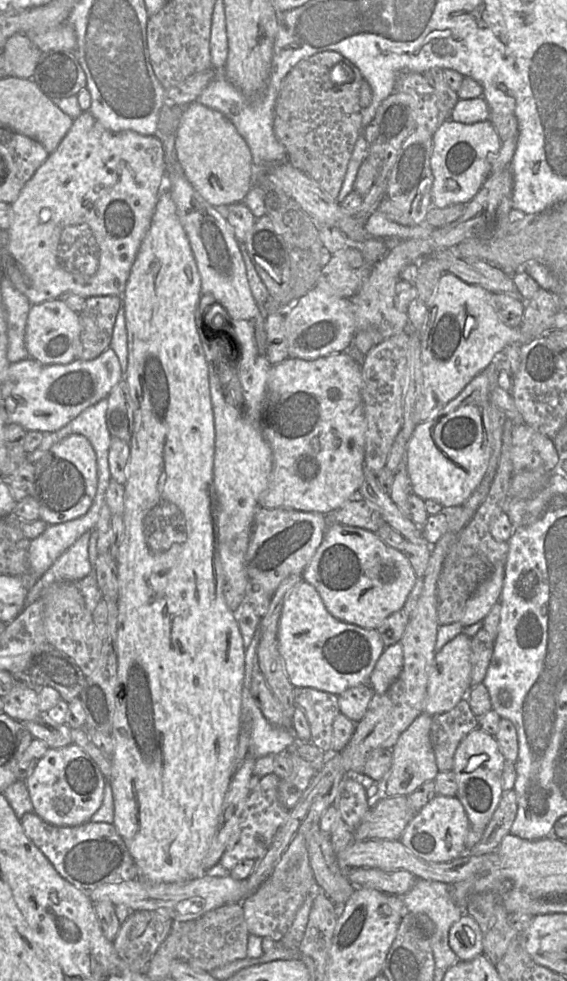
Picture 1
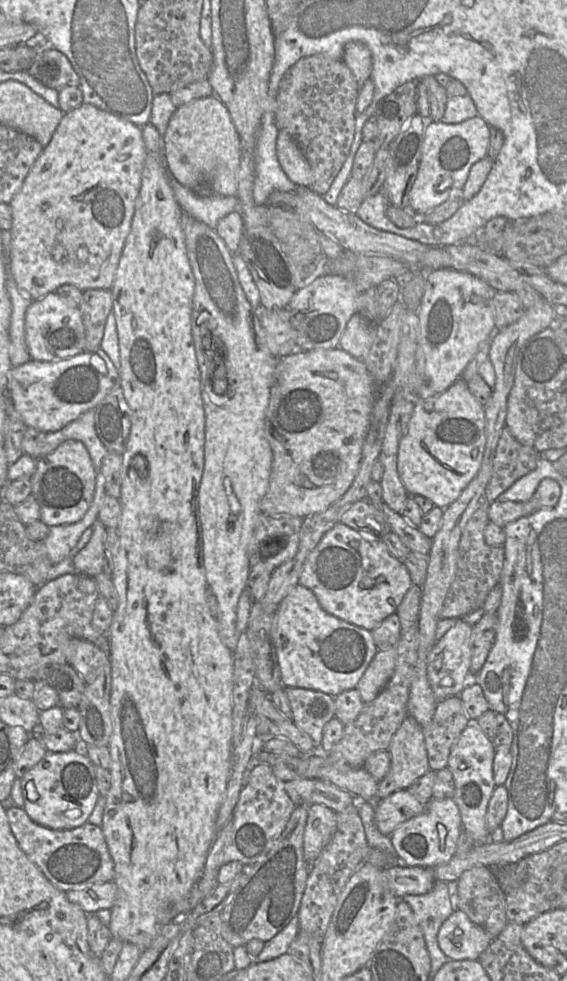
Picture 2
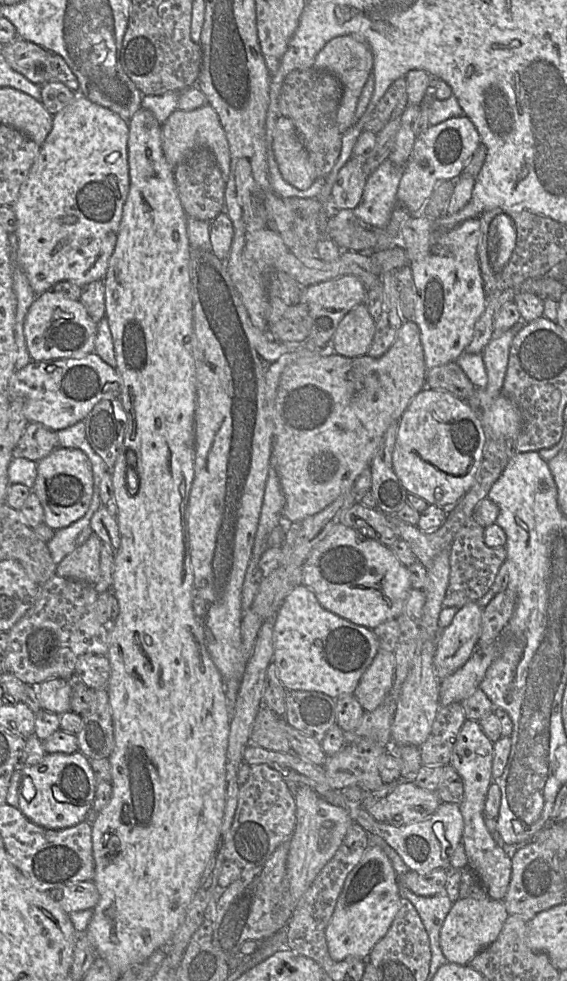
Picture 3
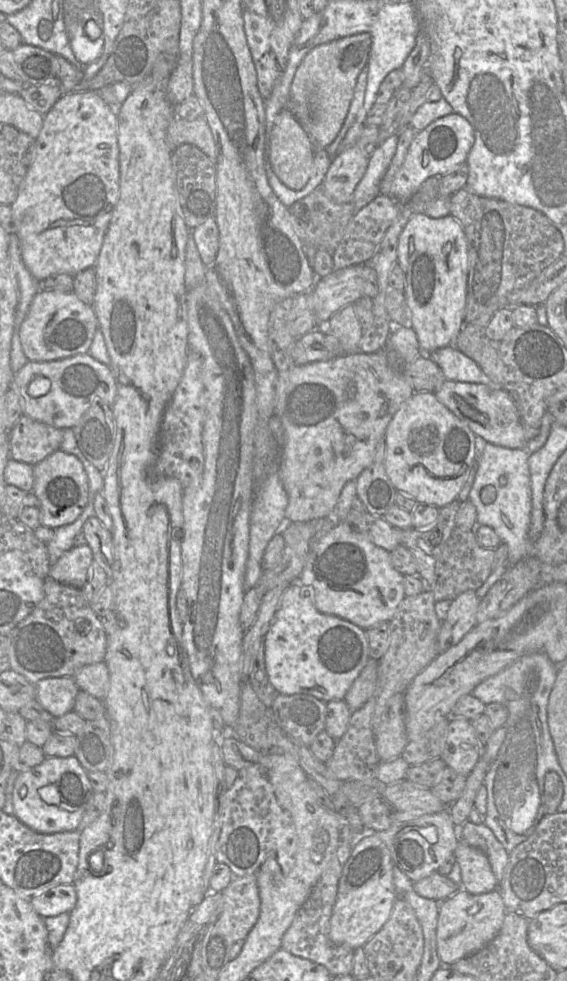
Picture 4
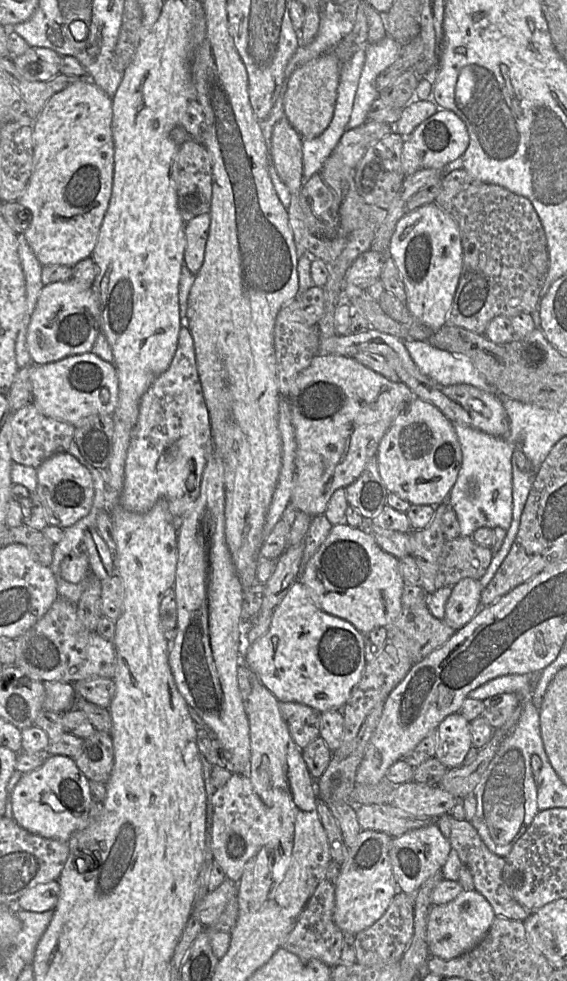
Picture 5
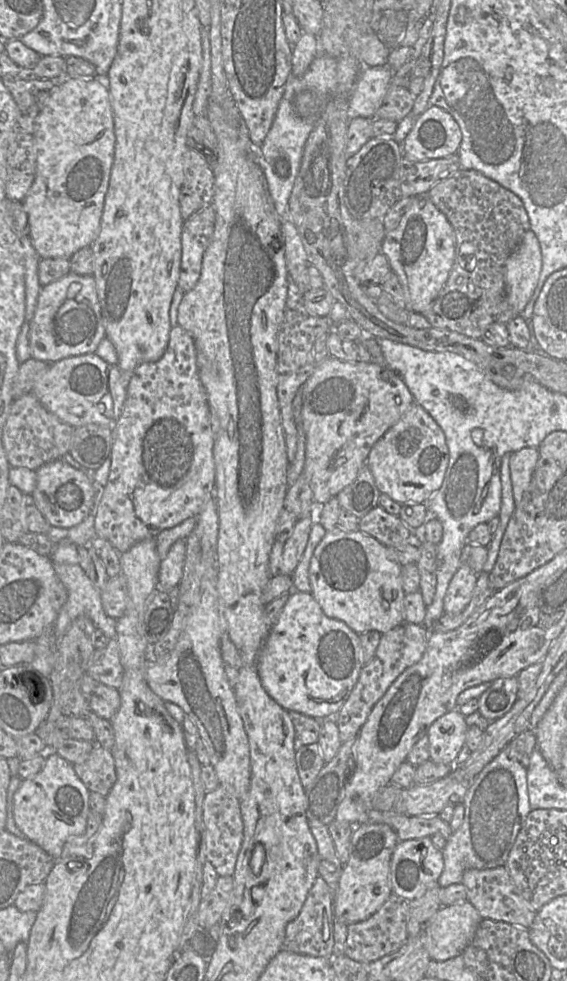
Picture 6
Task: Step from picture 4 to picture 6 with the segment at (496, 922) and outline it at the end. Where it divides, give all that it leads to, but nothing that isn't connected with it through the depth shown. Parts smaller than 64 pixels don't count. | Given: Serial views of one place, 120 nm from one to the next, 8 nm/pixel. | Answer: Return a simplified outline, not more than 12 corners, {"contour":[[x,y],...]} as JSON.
{"contour":[[442,906],[424,931],[431,960],[458,956],[482,917]]}

